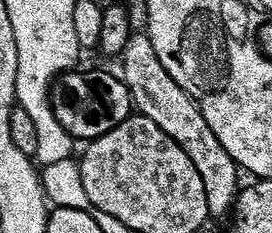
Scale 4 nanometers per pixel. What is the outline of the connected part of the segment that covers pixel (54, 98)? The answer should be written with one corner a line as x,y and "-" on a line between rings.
72,68
51,83
49,101
51,111
65,132
69,132
76,140
90,140
109,132
109,128
117,128
121,120
133,113
131,93
118,73
79,69

